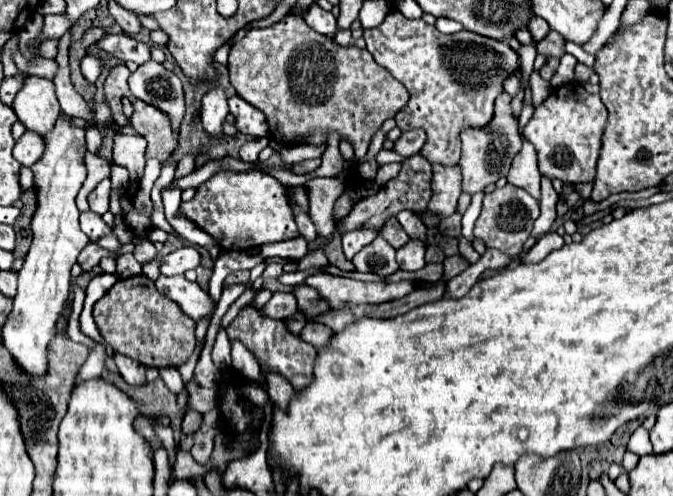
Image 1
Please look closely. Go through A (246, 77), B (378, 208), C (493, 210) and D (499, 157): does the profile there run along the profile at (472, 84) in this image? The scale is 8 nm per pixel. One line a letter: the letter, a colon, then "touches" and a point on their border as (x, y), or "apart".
A: touches (393, 76)
B: touches (425, 158)
C: apart
D: touches (477, 128)

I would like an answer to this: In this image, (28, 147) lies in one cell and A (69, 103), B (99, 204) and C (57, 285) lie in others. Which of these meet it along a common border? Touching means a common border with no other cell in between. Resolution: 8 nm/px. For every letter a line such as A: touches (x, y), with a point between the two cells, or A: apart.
A: apart
B: apart
C: touches (43, 154)

